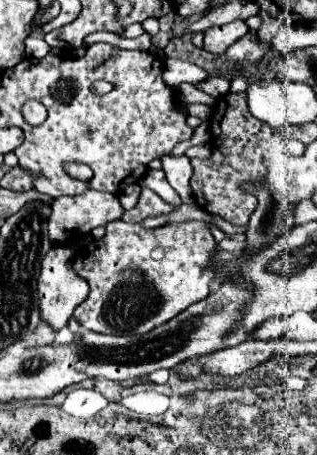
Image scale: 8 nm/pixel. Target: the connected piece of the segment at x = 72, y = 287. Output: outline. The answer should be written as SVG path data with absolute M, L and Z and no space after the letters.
M53 246L41 262L41 274L37 278L37 304L41 320L47 322L55 332L67 326L73 310L87 298L89 284L79 278L73 270L73 250L67 246Z

